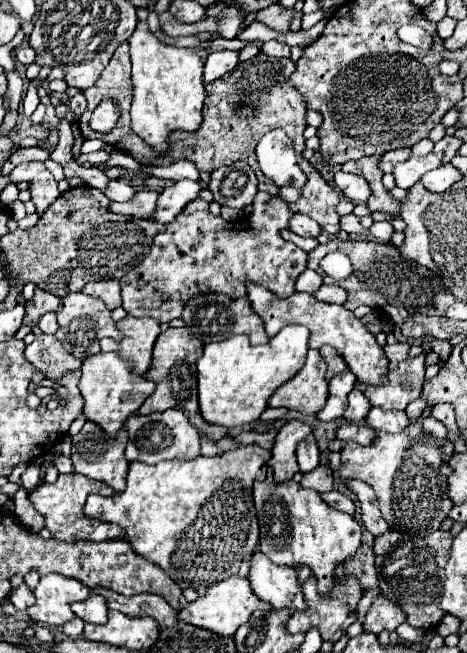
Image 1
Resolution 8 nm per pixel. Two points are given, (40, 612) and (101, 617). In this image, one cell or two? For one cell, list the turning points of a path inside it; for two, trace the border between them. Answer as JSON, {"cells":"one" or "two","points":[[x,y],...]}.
{"cells":"two","points":[[76,616],[71,609],[71,605],[74,602],[88,599],[89,595],[92,595],[94,592]]}

